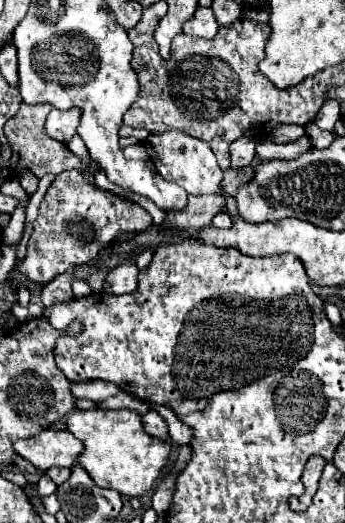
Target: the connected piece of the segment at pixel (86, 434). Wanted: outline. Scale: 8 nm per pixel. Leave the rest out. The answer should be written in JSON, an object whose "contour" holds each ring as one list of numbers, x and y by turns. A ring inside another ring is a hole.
{"contour":[[88,409,72,411,66,417,66,431,82,439,84,451,78,455,78,465,88,471,98,487,116,489,122,495,138,497,152,489,162,467,168,463,172,445,154,441,142,431,140,415,132,409]]}

